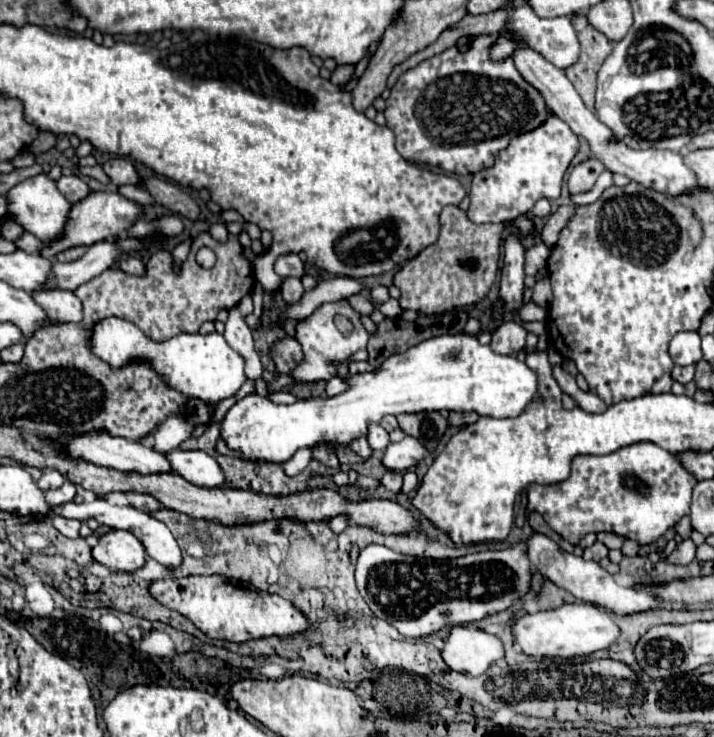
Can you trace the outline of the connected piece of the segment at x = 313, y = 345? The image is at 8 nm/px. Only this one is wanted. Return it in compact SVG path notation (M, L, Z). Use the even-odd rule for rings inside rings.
M339 300L339 302L331 302L331 304L323 304L319 306L309 318L305 318L299 326L297 326L297 334L295 338L299 340L301 348L303 348L303 354L305 354L305 360L293 370L293 378L299 380L299 382L315 382L315 380L329 380L335 376L337 372L337 364L347 360L353 352L361 350L367 346L367 330L363 328L361 320L359 320L359 312L351 310L349 302L347 300ZM337 314L343 314L345 318L349 318L353 322L353 334L349 336L343 336L337 328L335 328L335 322L333 318Z

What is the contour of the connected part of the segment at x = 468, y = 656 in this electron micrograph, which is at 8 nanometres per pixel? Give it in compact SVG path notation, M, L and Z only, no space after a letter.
M455 626L445 640L441 656L451 670L481 676L505 656L505 650L503 642L493 634L487 634L475 626Z

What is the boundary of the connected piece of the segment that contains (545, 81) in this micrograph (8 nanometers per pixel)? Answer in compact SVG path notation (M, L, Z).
M519 46L515 50L513 62L515 62L515 68L519 70L519 74L533 88L537 88L541 92L541 96L545 98L551 112L557 114L561 120L565 120L577 136L583 136L589 142L593 156L597 160L601 160L607 170L611 170L615 174L623 174L623 176L631 178L633 182L643 184L645 188L655 188L657 192L663 192L663 194L669 194L669 196L687 194L697 186L695 174L683 164L681 154L667 152L667 150L633 150L633 148L625 146L623 140L613 140L611 128L607 128L603 122L597 120L597 116L591 110L587 110L587 106L583 104L581 96L577 94L573 84L569 82L565 72L555 68L551 62L543 60L543 56L539 56L535 50L531 50L527 46Z

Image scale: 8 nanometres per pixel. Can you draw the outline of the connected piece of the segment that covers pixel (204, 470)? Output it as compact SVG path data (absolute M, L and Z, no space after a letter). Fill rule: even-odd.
M175 448L167 456L171 456L171 466L175 468L175 472L195 486L221 488L225 484L225 474L221 466L207 452L201 452L201 450L183 452Z

